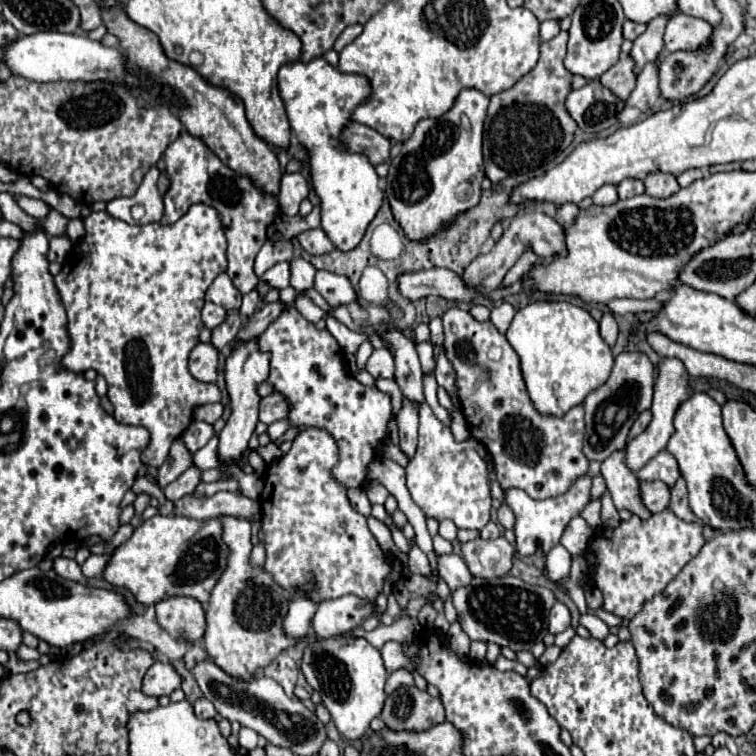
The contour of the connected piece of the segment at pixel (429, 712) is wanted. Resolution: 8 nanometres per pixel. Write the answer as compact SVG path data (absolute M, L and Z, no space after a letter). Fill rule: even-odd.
M411 685L399 687L387 697L381 719L391 731L427 731L445 723L445 711L441 699Z

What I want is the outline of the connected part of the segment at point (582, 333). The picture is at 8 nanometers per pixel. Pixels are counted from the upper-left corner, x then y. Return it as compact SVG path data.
M537 301L517 311L507 341L521 361L527 393L541 415L563 417L569 409L581 405L585 397L607 383L613 367L611 347L601 339L597 321L567 301Z

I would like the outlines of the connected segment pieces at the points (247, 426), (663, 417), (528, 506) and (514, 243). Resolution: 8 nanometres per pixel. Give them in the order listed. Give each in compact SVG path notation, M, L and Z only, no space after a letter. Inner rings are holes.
M257 341L237 345L227 357L225 381L227 381L227 393L231 399L231 415L223 431L219 433L219 449L217 449L217 457L221 461L217 469L221 471L223 477L231 477L227 463L235 463L239 469L243 469L249 463L247 459L243 459L243 453L249 449L249 439L257 425L257 413L259 413L259 401L261 401L261 397L257 395L257 385L263 383L267 375L269 375L269 353L261 353L257 349Z
M665 359L665 361L661 361L659 375L657 375L657 381L655 381L653 407L651 407L653 421L649 423L645 433L641 433L639 437L635 437L633 441L627 443L625 463L633 473L637 473L645 463L649 463L657 453L661 453L667 447L667 443L669 443L669 439L673 435L673 415L675 415L677 407L681 405L681 401L685 401L689 397L689 393L691 393L691 389L687 387L687 369L683 365L683 361L681 359Z
M579 477L571 489L559 497L551 497L551 499L543 499L543 501L535 501L531 499L525 491L519 489L511 489L505 491L505 503L513 509L515 513L515 537L517 537L517 553L527 557L533 555L535 551L543 551L549 553L561 539L563 529L567 527L567 523L577 517L583 507L589 503L589 491L591 491L591 477Z
M527 211L521 215L515 215L509 223L509 227L503 231L501 239L497 241L495 249L487 255L479 255L475 261L469 263L469 267L463 271L463 283L465 287L475 287L479 295L491 293L495 287L501 285L505 273L515 265L515 261L523 255L525 247L531 245L533 251L541 257L551 257L555 253L565 253L565 229L547 217L543 211Z

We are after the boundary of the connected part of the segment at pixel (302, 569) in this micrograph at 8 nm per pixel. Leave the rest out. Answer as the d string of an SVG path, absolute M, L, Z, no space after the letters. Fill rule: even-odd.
M305 429L301 431L295 439L293 439L293 447L291 451L281 457L279 461L271 463L271 467L267 469L267 475L265 475L265 489L263 489L263 495L261 495L261 521L263 521L263 531L265 531L265 551L267 551L267 561L265 561L265 569L273 575L273 579L285 589L285 591L303 591L303 595L307 599L311 599L313 603L319 603L319 601L325 601L325 599L337 599L341 595L357 595L359 599L365 599L365 601L375 601L381 593L383 593L383 585L385 581L391 577L393 573L393 561L387 553L381 551L379 543L375 541L373 533L369 531L367 527L367 519L363 515L359 515L347 495L345 495L345 489L341 485L337 485L337 481L331 479L331 473L329 469L337 463L337 443L333 441L333 437L329 437L329 433L325 433L323 429Z

